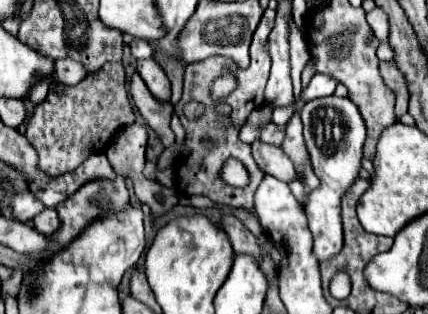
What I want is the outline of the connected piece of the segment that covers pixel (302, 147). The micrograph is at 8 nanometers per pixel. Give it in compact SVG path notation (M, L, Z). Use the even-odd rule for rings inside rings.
M298 112L292 116L292 120L286 124L286 138L280 146L286 156L292 160L300 180L310 188L318 188L318 178L316 174L312 172L312 166L310 166L310 156L308 156L308 150L306 150L306 144L304 144L304 138L302 138L302 122L300 122L300 116Z

